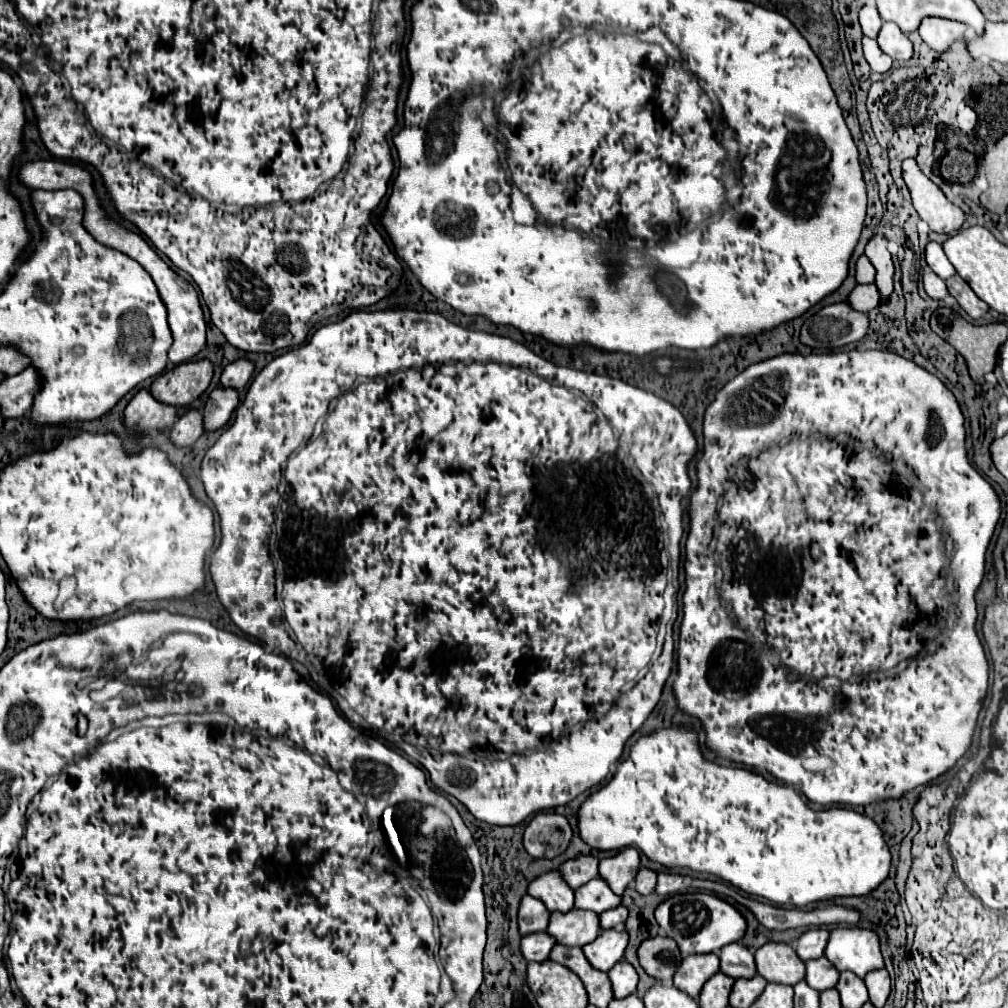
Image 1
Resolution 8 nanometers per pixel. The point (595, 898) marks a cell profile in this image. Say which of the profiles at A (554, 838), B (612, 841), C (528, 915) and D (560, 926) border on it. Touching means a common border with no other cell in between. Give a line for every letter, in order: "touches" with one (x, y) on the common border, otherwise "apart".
A: apart
B: apart
C: apart
D: touches (587, 910)

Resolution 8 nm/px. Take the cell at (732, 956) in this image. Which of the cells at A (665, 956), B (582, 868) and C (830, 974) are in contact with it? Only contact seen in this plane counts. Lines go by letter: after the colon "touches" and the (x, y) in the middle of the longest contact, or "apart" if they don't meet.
A: apart
B: apart
C: apart

